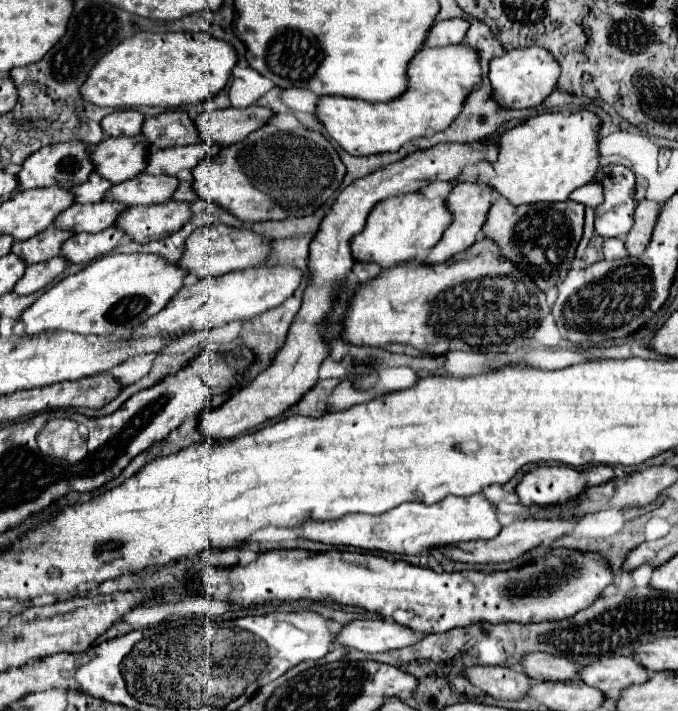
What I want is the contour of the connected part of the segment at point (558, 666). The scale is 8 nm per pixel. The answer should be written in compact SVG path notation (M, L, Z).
M535 652L535 654L525 656L521 660L521 666L529 678L539 680L539 682L573 680L579 672L579 668L569 658L555 656L555 654L543 654L543 652Z

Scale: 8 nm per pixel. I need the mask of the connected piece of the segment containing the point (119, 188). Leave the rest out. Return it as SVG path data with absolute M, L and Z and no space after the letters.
M141 172L139 176L115 184L107 192L107 200L117 200L127 206L137 204L161 204L173 198L173 194L179 188L179 180L175 176L153 176L147 172Z

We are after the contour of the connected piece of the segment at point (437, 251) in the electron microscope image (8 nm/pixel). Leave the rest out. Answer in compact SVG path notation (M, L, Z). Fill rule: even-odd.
M459 182L451 194L447 196L447 204L449 204L449 210L453 212L453 224L443 232L443 238L439 240L437 246L431 248L429 256L425 258L427 264L437 264L437 262L445 262L449 260L451 256L467 250L479 236L481 236L481 230L483 230L483 224L487 220L487 214L489 214L489 208L493 204L493 196L495 196L495 188L489 186L489 184L481 184L481 182Z

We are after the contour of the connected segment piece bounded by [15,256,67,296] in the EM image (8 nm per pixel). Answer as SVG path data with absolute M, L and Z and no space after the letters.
M55 256L47 262L39 262L39 264L29 264L25 276L15 284L15 292L21 292L21 296L33 294L33 292L49 286L51 282L55 282L55 278L61 276L65 268L67 268L67 260L63 256Z

